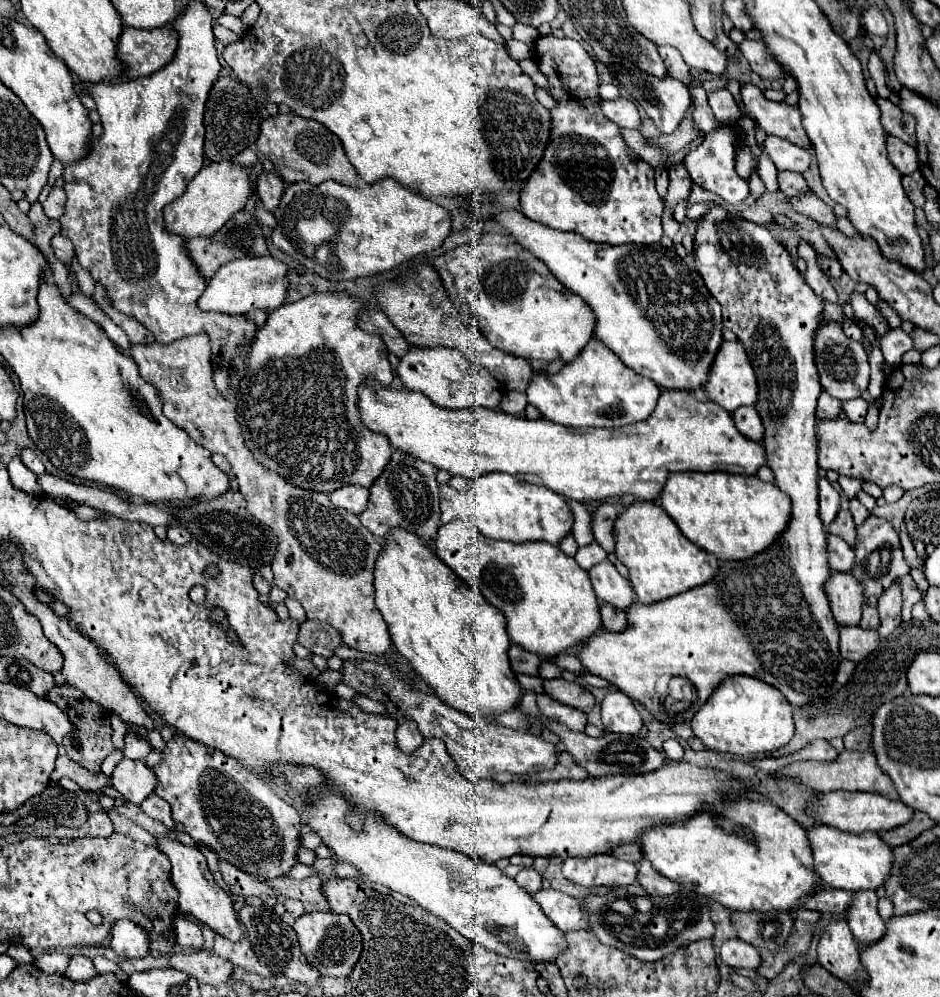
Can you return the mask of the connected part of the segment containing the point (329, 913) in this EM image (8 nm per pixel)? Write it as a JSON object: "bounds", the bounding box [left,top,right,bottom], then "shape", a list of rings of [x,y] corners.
{"bounds":[293,910,363,976],"shape":[[[333,910],[307,912],[295,920],[293,930],[297,932],[301,952],[305,954],[311,966],[319,968],[323,976],[349,976],[351,974],[363,950],[363,936],[347,914],[335,914]]]}

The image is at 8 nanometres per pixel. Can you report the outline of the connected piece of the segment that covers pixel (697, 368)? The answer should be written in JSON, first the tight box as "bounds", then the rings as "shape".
{"bounds":[495,210,723,390],"shape":[[[501,210],[495,220],[517,238],[531,254],[543,260],[555,278],[571,292],[579,294],[595,312],[595,336],[607,344],[625,366],[641,376],[651,378],[659,388],[667,390],[699,390],[707,384],[711,364],[723,344],[721,306],[709,294],[695,266],[679,258],[673,250],[655,246],[607,246],[585,240],[573,232],[559,232],[525,218],[517,210]]]}

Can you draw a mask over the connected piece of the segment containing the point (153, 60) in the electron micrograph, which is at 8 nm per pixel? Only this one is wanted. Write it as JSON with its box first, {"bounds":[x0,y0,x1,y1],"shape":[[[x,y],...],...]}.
{"bounds":[119,24,177,80],"shape":[[[167,24],[155,30],[125,26],[119,36],[119,60],[127,64],[123,80],[149,76],[169,64],[177,50],[177,34]]]}

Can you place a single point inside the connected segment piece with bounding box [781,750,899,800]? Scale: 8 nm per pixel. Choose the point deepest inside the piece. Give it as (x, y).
(853, 771)

